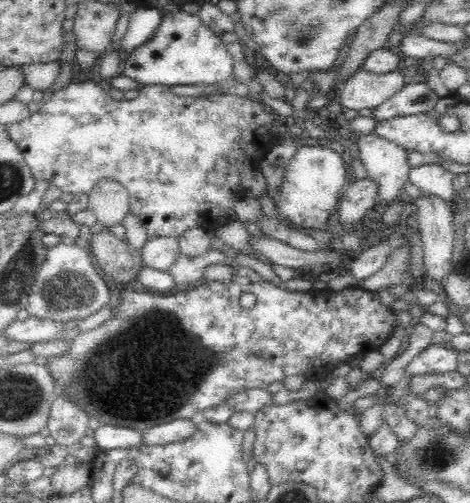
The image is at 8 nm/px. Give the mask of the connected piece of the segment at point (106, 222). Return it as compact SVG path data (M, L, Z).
M113 179L100 180L89 191L88 208L93 210L102 230L110 231L117 224L123 225L126 214L131 212L129 193Z

